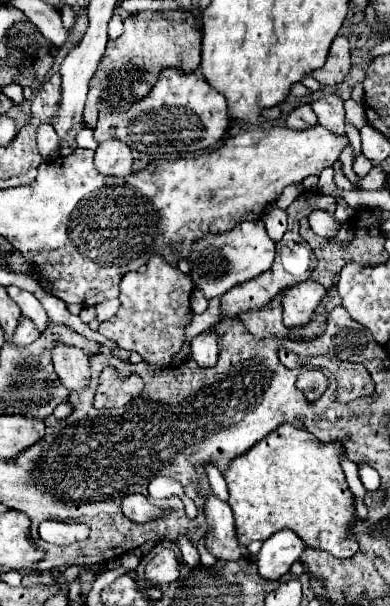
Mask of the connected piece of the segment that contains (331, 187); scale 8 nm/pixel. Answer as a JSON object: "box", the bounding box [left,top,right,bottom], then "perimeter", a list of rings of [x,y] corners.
{"box":[317,167,344,203],"perimeter":[[[332,167],[324,169],[319,175],[319,181],[317,184],[317,189],[322,194],[333,196],[338,203],[344,202],[344,199],[339,195],[339,189],[333,182],[334,169]]]}

